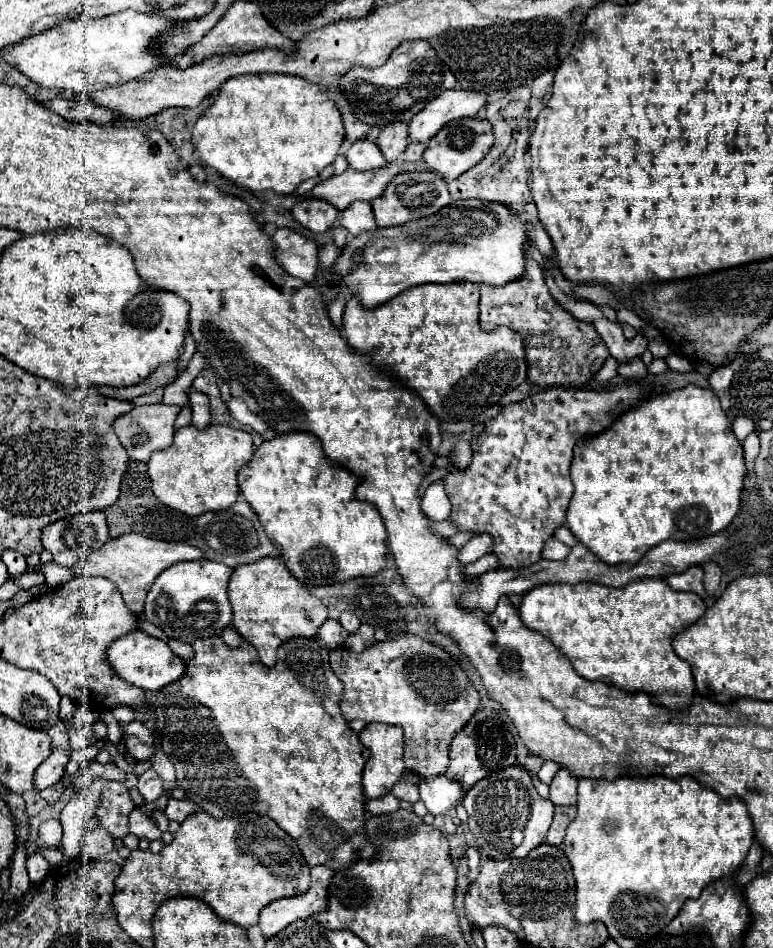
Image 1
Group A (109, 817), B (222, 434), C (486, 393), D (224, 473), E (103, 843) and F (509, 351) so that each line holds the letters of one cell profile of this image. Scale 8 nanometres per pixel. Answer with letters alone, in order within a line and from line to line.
A
B D
C F
E

